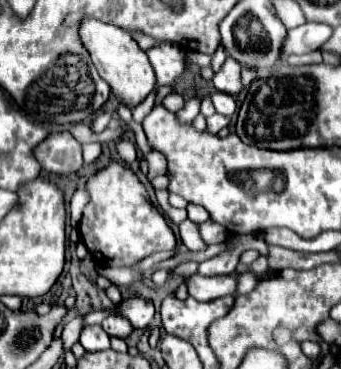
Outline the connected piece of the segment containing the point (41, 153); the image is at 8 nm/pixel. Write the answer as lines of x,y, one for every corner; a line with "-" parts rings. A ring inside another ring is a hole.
66,129
54,131
36,147
36,159
50,173
74,173
82,167
82,145

